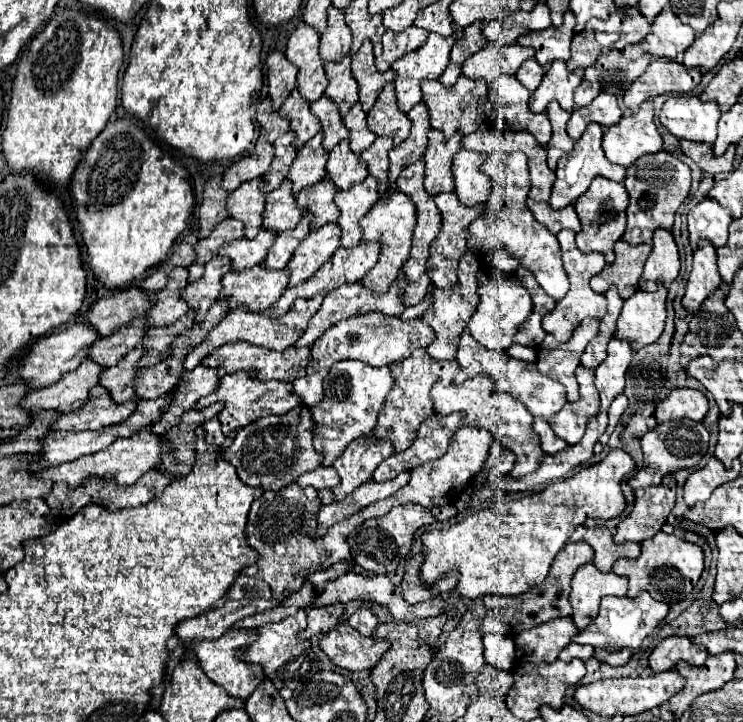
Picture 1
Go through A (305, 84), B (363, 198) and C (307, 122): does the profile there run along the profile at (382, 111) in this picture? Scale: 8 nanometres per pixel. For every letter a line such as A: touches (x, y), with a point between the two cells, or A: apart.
A: apart
B: apart
C: apart

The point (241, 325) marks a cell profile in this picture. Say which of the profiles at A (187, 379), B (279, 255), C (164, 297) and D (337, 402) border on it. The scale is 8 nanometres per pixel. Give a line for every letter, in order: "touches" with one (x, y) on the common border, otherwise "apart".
A: touches (194, 368)
B: apart
C: apart
D: apart

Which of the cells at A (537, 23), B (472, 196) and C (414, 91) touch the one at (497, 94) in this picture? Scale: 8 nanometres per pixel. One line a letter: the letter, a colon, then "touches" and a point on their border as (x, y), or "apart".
A: apart
B: apart
C: apart

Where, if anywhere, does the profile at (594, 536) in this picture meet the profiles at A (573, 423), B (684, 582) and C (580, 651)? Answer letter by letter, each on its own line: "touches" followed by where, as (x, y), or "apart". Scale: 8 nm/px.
A: apart
B: touches (627, 557)
C: apart

